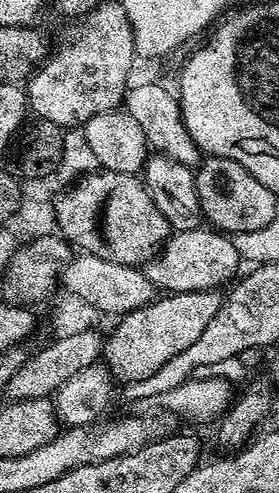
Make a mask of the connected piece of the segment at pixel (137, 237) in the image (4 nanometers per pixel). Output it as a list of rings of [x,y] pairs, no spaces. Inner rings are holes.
[[[96,170],[65,190],[53,202],[57,230],[62,238],[82,253],[124,266],[140,267],[164,245],[171,233],[165,216],[138,175]]]

